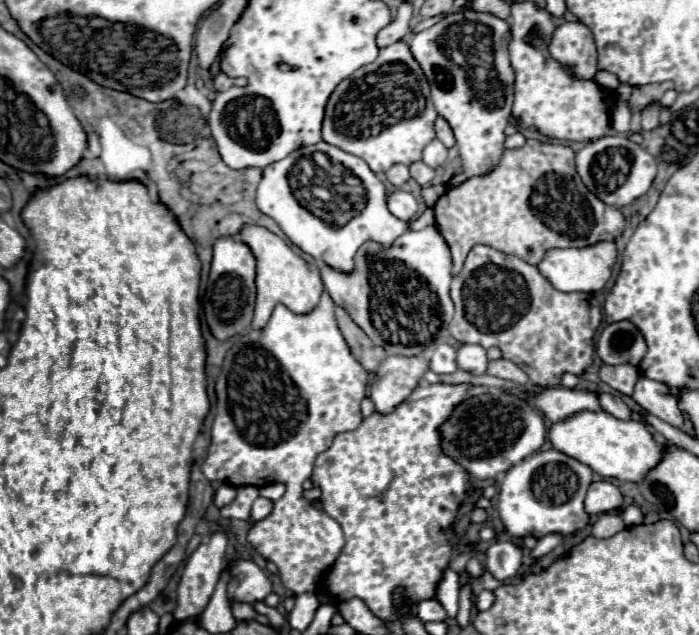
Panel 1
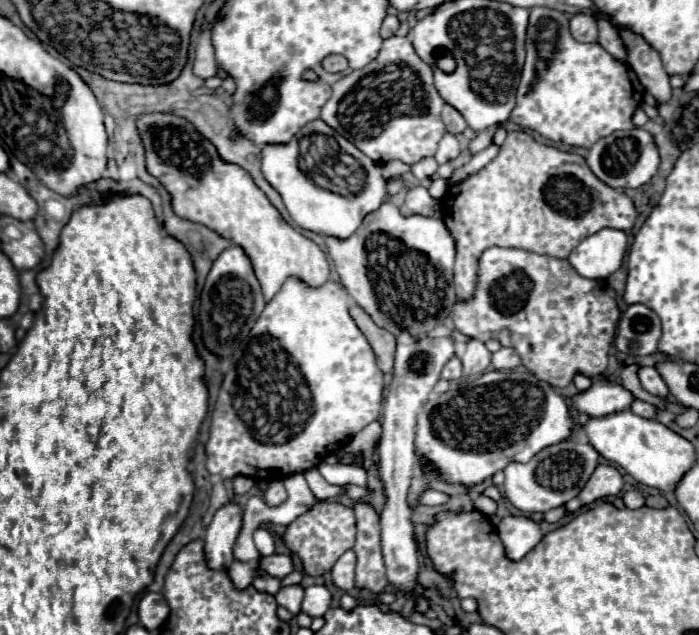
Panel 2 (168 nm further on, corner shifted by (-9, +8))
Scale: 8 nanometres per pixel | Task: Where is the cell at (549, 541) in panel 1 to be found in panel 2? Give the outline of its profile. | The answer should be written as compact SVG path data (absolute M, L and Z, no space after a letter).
M599 465L595 469L595 473L591 475L591 479L587 481L583 493L579 493L579 497L571 499L565 505L565 513L571 515L575 511L579 511L585 505L591 505L597 499L607 499L607 497L617 497L623 491L623 477L621 473L611 467L611 465Z

